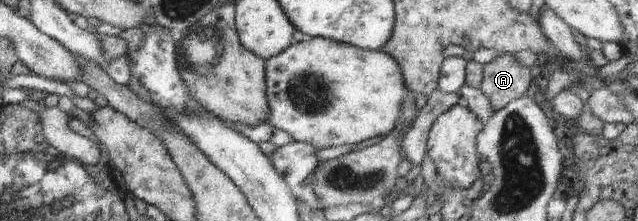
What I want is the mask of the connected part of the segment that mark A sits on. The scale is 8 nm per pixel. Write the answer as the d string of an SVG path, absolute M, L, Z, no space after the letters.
M500 53L487 65L483 65L483 79L479 89L496 111L512 101L531 95L530 69L518 61L512 53Z

